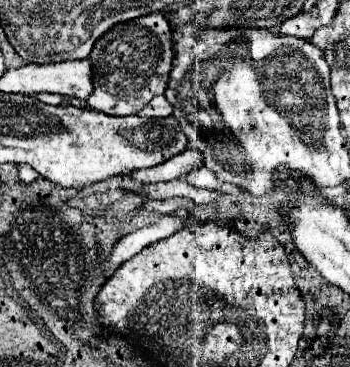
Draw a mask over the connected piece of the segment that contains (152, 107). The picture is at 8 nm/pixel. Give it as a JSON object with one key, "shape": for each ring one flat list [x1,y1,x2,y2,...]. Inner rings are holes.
{"shape":[[163,95,155,97,147,107,143,107,139,111,139,115,143,117,169,117,173,113,173,107,167,103,167,99]]}

